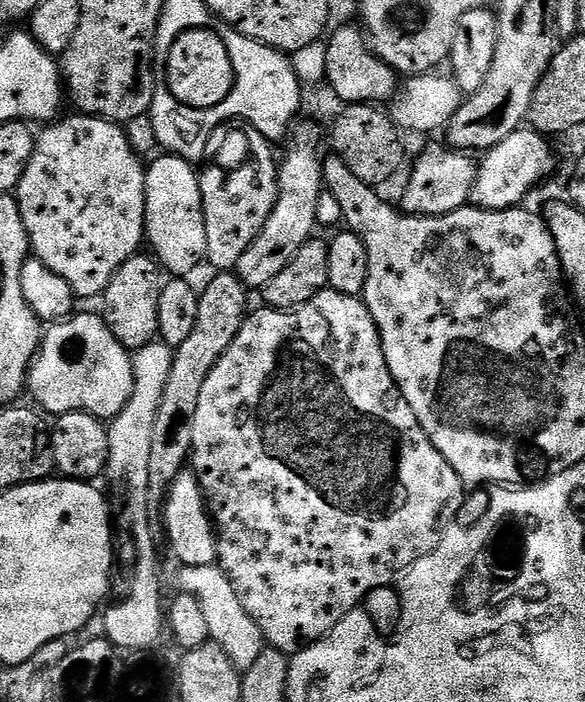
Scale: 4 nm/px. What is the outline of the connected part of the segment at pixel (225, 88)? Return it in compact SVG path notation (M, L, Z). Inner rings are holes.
M192 28L180 33L166 60L167 91L180 104L202 110L215 109L232 92L235 76L225 42L215 29Z

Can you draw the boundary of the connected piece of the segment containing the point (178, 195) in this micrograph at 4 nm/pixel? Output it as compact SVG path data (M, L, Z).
M160 154L153 164L147 165L144 177L146 178L146 210L144 211L144 231L147 247L152 247L159 267L165 273L180 278L195 266L206 253L206 218L202 206L202 190L200 178L193 161L183 160L175 154Z

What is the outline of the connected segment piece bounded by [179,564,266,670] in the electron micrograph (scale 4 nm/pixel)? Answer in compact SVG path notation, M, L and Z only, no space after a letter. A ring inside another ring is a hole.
M216 564L206 566L184 566L179 569L180 585L183 591L198 598L198 606L202 606L202 615L206 617L206 626L211 643L222 646L230 658L230 662L238 670L249 668L254 664L258 654L266 647L266 641L258 622L242 610L242 602L238 602L238 594L234 594L234 586L230 586L230 578Z

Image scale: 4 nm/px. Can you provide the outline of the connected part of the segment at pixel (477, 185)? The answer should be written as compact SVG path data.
M521 126L514 130L514 134L502 138L498 146L487 149L476 165L474 186L470 190L471 203L477 208L515 208L523 205L528 191L543 176L550 175L556 164L548 140L545 133L537 132L531 126Z

